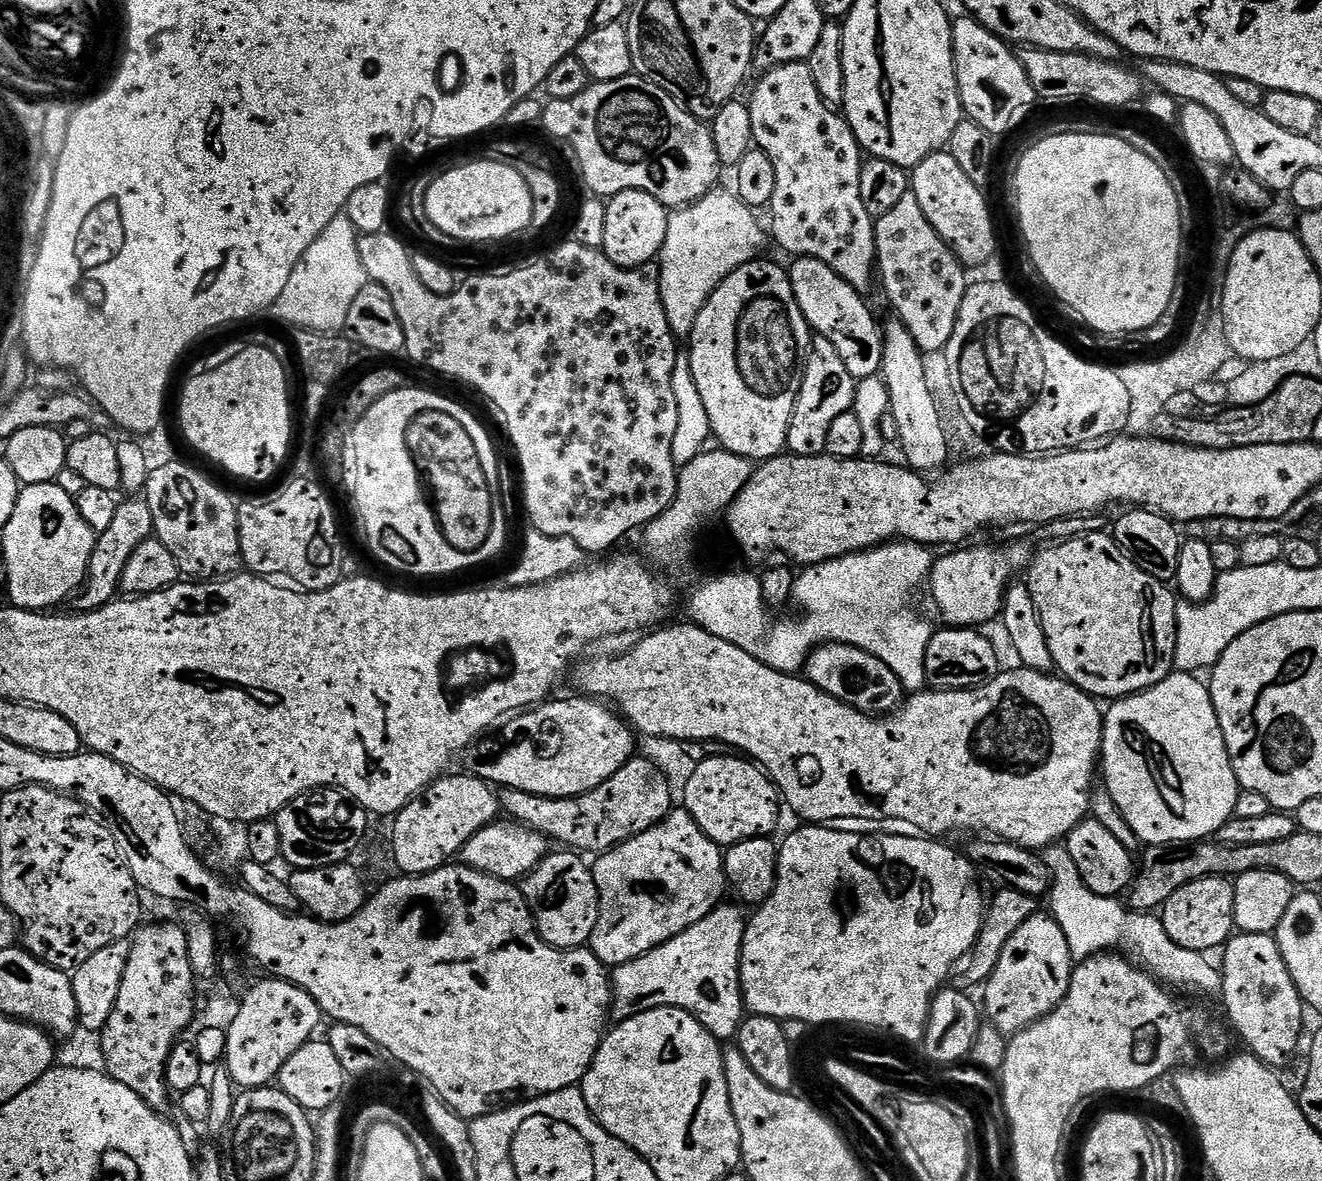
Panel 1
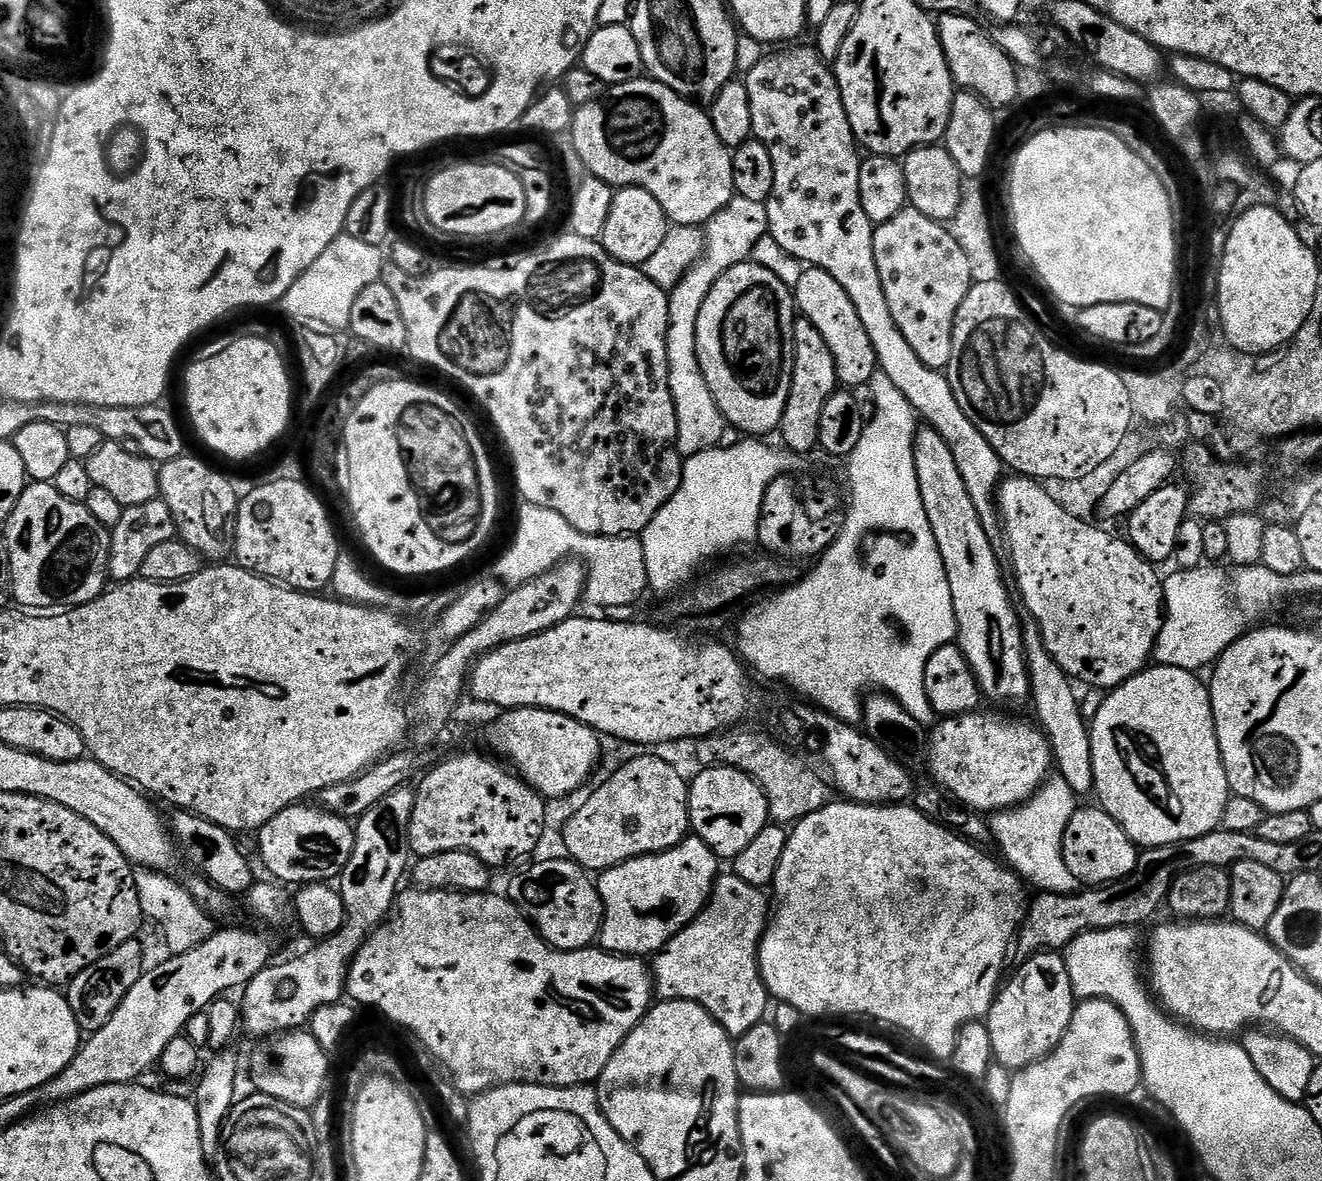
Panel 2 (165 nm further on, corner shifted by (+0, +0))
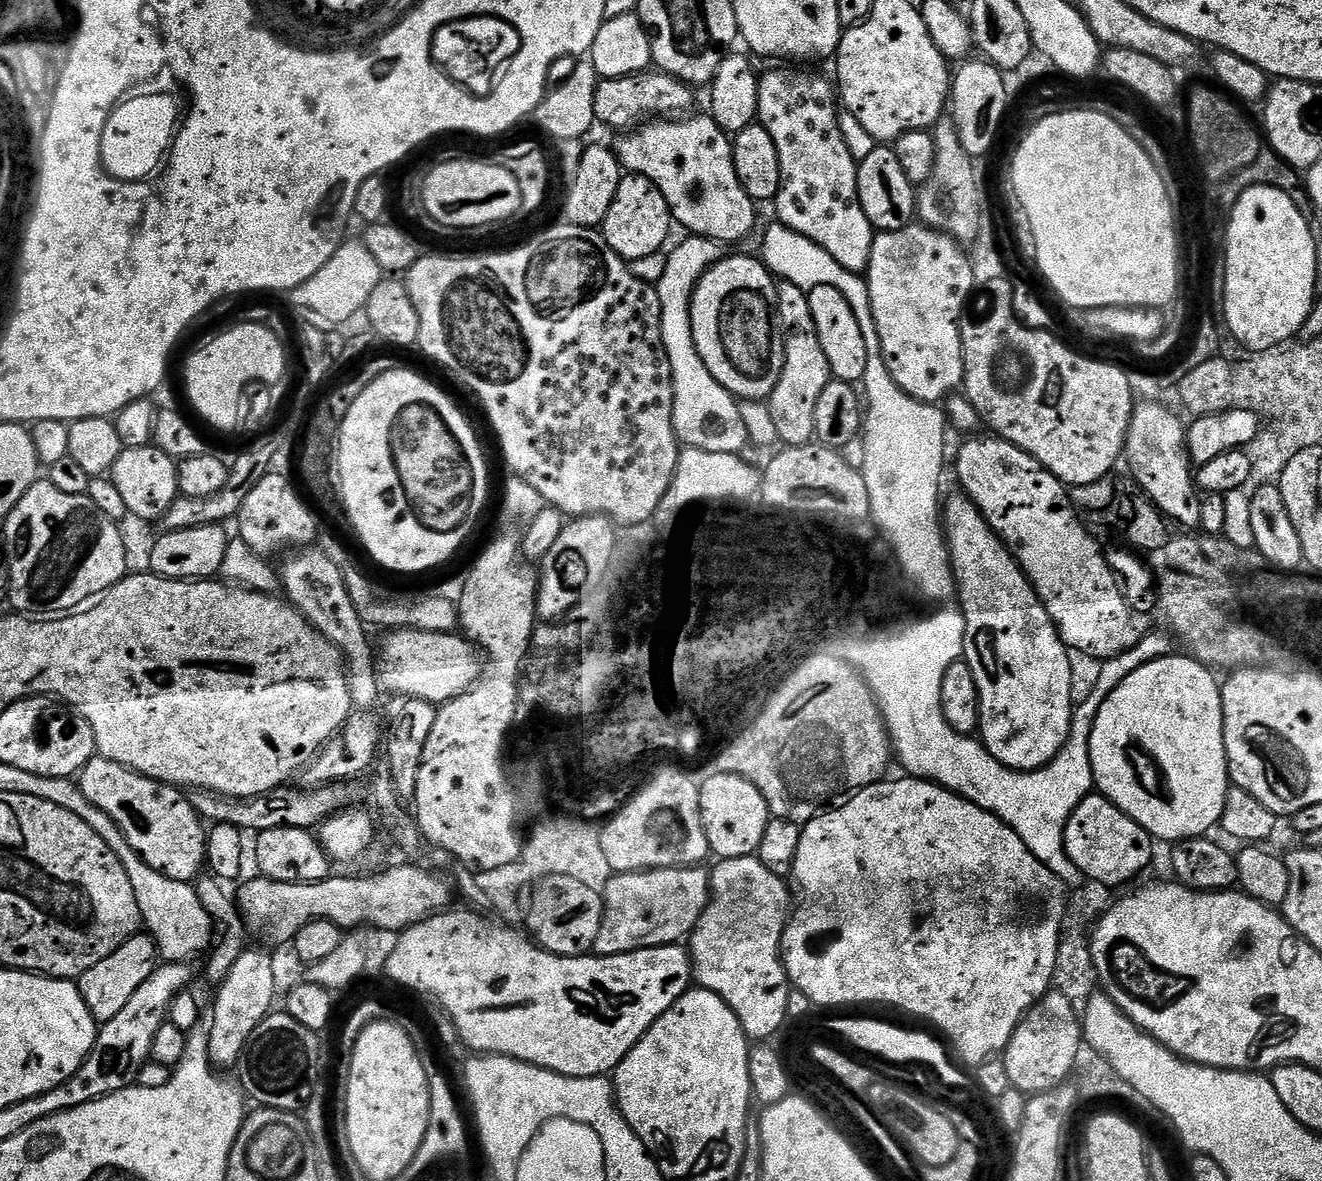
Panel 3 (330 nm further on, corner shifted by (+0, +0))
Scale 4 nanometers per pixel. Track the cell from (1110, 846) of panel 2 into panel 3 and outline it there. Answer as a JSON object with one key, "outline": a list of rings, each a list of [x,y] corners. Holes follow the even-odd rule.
{"outline":[[[1090,794],[1072,811],[1064,835],[1064,849],[1074,866],[1087,879],[1102,882],[1111,890],[1119,884],[1131,885],[1139,872],[1147,870],[1152,860],[1152,844],[1154,838],[1148,831],[1099,794]]]}

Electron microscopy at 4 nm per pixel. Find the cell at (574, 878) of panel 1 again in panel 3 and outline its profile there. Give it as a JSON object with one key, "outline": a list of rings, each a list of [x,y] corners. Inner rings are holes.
{"outline":[[[548,876],[537,880],[531,889],[532,901],[526,904],[526,927],[528,926],[531,939],[546,952],[556,956],[583,956],[591,953],[596,947],[598,930],[604,917],[604,898],[601,893],[590,890],[585,883],[577,879]]]}

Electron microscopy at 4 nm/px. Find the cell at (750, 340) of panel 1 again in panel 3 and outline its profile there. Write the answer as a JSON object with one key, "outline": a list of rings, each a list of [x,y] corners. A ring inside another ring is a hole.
{"outline":[[[728,254],[701,277],[693,292],[692,329],[698,354],[702,354],[706,370],[710,370],[710,374],[714,374],[717,382],[735,396],[737,401],[767,401],[774,386],[778,386],[778,378],[784,365],[784,333],[776,319],[777,287],[773,274],[756,256],[754,258]]]}

